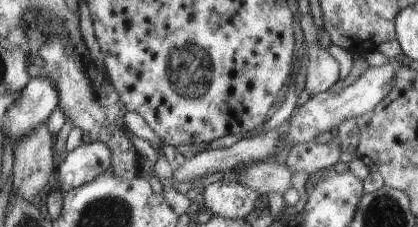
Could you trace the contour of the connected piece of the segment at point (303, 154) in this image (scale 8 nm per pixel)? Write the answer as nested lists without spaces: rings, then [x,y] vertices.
[[[338,136],[324,144],[301,142],[291,146],[285,162],[291,175],[302,171],[311,176],[323,168],[332,168],[340,152]]]

